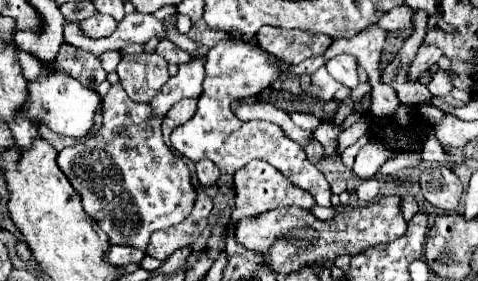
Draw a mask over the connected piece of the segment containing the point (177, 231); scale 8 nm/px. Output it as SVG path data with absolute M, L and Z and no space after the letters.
M194 184L194 186L198 192L198 198L196 198L196 206L190 212L190 216L184 222L171 226L168 230L154 232L146 254L158 260L166 260L172 252L176 252L182 246L192 244L202 234L202 230L208 224L210 210L212 210L212 198L202 190L200 184Z

